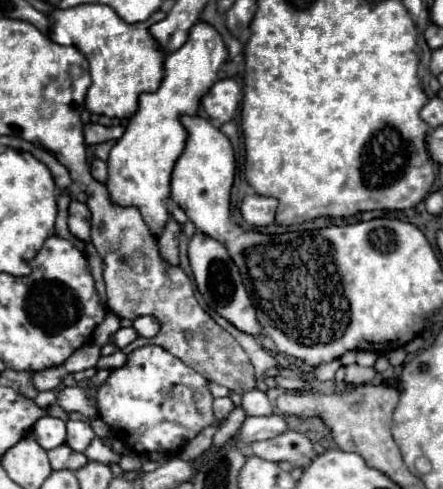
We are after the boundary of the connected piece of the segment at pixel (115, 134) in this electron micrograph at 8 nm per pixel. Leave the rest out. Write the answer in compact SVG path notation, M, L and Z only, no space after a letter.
M95 123L85 125L85 143L87 145L97 145L105 141L117 141L123 135L123 127L103 127Z

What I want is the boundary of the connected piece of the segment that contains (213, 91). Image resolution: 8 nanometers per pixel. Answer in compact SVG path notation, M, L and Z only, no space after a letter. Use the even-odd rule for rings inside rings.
M221 79L217 81L201 99L205 113L215 123L227 123L233 119L239 101L241 101L241 89L233 79Z

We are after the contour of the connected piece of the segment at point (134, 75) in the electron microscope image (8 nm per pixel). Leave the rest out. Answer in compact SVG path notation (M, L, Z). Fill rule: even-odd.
M83 3L83 5L75 5L69 9L57 9L49 15L49 23L51 23L51 31L49 37L61 45L75 45L89 61L89 71L91 71L91 87L87 91L85 97L85 107L91 113L97 115L107 115L107 117L117 117L117 119L125 119L131 117L137 111L137 97L141 93L153 93L157 91L157 87L161 85L161 63L165 59L165 55L159 51L155 39L149 33L149 27L157 21L161 21L165 17L163 11L153 13L147 21L141 23L125 23L123 19L119 19L119 15L109 7L109 5L101 5L101 3Z

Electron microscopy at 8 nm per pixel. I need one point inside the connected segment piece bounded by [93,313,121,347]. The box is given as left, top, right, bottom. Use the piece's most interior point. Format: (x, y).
(103, 333)

